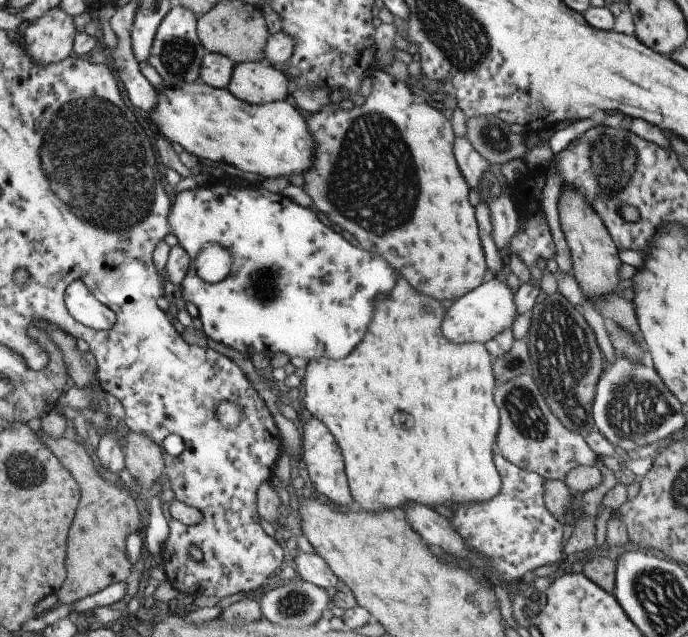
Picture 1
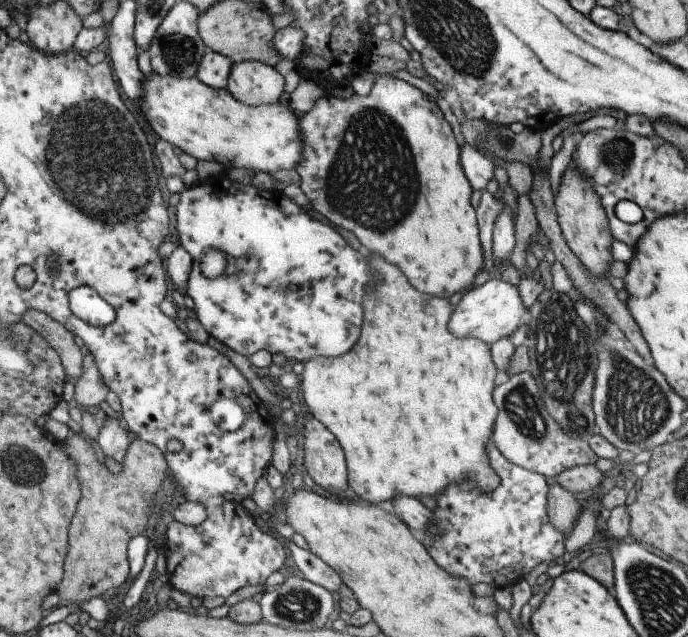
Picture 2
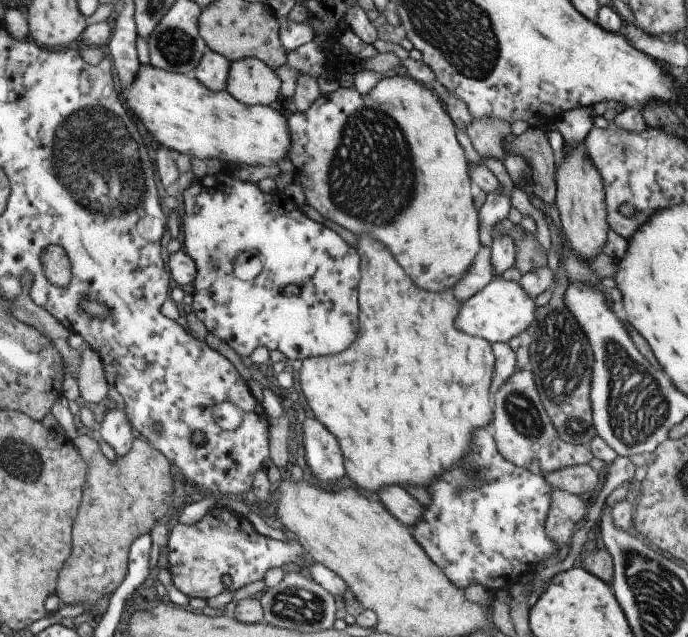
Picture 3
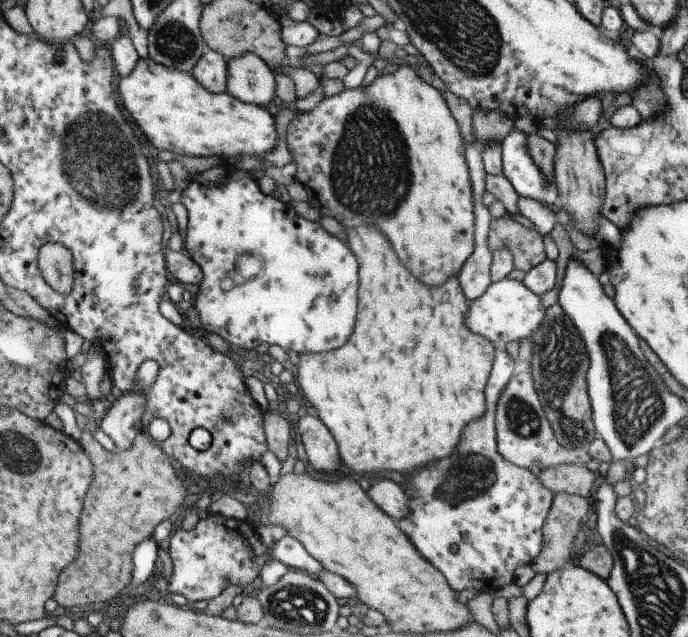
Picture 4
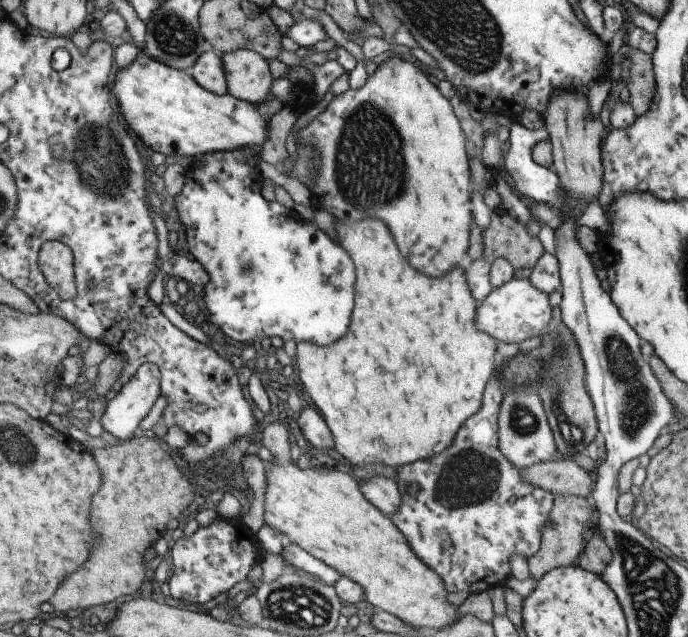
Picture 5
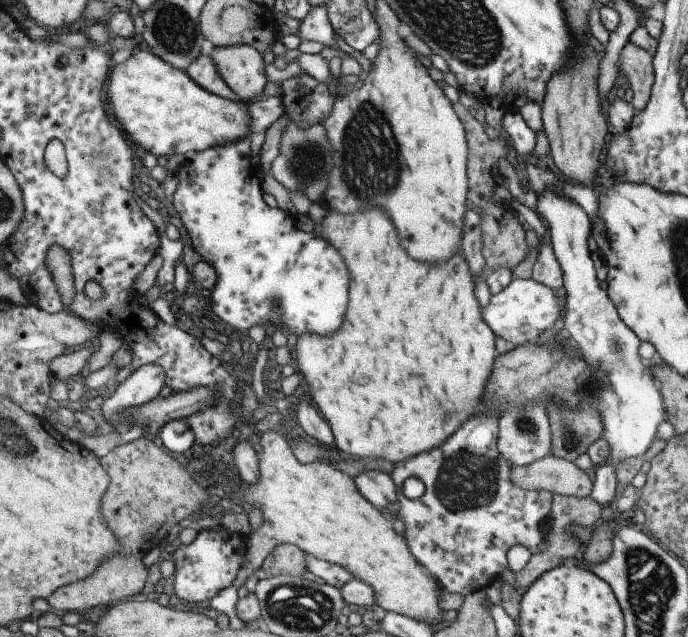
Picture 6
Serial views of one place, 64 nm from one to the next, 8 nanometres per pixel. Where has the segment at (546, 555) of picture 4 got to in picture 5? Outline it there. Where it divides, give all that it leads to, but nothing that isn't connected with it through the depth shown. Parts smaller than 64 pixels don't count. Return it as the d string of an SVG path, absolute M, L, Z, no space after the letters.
M556 495L549 519L542 531L542 540L538 552L527 558L530 578L540 579L555 568L576 564L586 543L582 538L582 530L590 522L594 509L586 497L576 498L570 495Z

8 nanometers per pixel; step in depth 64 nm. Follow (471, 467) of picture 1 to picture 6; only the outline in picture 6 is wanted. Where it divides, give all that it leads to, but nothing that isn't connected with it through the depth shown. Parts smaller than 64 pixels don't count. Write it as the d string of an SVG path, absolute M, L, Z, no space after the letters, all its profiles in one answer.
M374 208L368 212L358 212L358 214L340 214L334 210L327 209L328 213L319 224L321 231L316 231L316 236L324 238L330 246L334 246L346 260L348 270L350 270L350 306L346 312L346 320L342 324L342 330L330 338L318 338L316 334L302 334L298 336L294 351L296 352L296 364L300 374L304 376L306 386L310 388L310 396L316 402L318 410L322 412L322 416L328 420L334 438L336 438L336 446L338 450L344 450L356 458L386 458L390 462L400 462L400 460L408 460L410 456L422 454L422 452L430 452L432 448L442 446L442 442L446 442L448 436L452 436L466 420L468 416L472 416L476 412L476 408L482 402L482 394L484 394L484 386L486 380L490 378L492 372L492 364L496 360L496 343L495 334L488 328L488 324L482 318L481 304L478 302L474 292L473 278L467 260L461 253L454 254L452 258L446 262L440 262L438 266L426 266L420 262L414 262L406 256L406 252L402 250L400 242L398 242L398 234L392 226L392 222L388 220L388 216Z

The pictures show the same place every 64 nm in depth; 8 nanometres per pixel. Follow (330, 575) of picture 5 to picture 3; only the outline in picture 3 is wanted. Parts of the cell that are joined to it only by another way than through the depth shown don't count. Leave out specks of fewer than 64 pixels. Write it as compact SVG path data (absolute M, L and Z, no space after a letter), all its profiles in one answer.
M212 507L194 526L182 523L169 531L168 570L172 583L189 598L208 600L226 591L233 594L238 588L262 580L270 568L285 565L312 566L312 559L297 540L272 539L254 529L247 517L233 516L228 510Z

